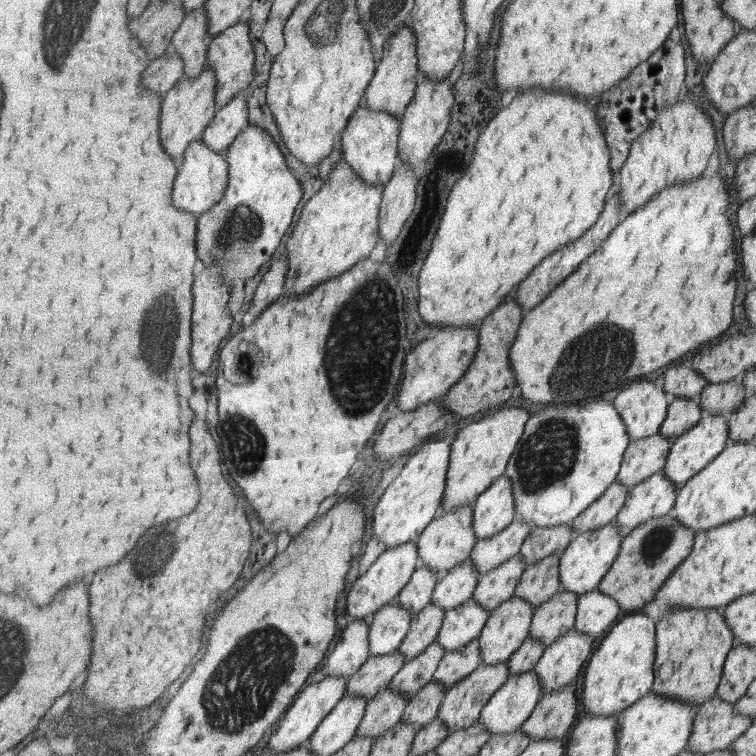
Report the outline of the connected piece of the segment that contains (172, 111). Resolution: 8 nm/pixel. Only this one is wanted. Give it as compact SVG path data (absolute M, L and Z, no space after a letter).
M207 68L196 78L184 76L175 85L162 101L162 122L160 124L161 142L165 152L180 163L195 140L203 139L203 134L207 126L218 112L218 102L216 101L218 88L218 76L213 69Z

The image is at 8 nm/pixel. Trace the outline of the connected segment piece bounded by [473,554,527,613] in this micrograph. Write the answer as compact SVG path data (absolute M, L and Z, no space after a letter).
M516 554L505 564L481 576L473 597L479 604L483 604L487 611L493 613L501 604L514 597L527 568L523 557Z

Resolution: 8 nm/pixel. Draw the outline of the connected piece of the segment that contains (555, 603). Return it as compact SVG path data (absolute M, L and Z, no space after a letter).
M562 590L551 600L539 604L530 636L541 641L545 648L565 637L571 629L576 628L579 597L576 592Z

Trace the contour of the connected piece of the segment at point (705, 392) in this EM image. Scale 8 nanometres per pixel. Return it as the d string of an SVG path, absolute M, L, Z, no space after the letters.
M732 380L720 384L708 383L698 394L697 401L703 414L730 416L747 397L742 384Z

